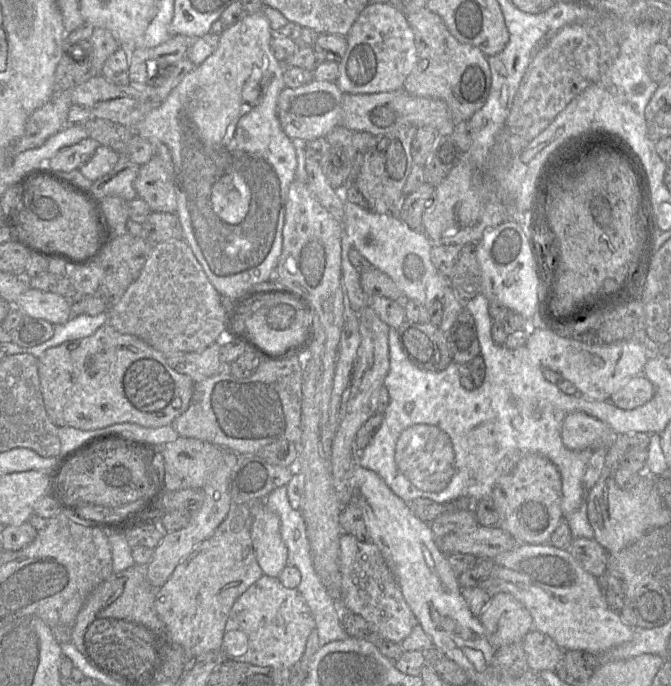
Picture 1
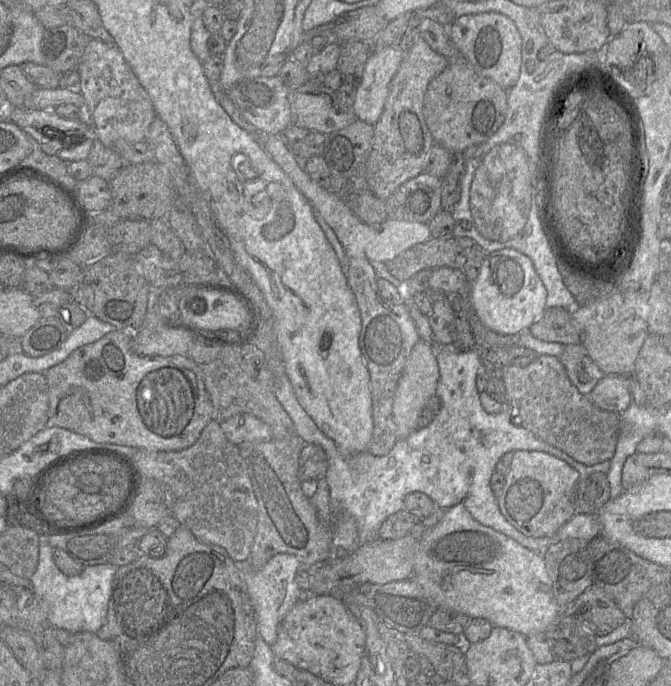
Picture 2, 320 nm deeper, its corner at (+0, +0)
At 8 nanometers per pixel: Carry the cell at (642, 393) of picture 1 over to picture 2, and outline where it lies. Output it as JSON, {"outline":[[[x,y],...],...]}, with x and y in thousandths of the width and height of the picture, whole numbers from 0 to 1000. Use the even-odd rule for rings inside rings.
{"outline":[[[900,547],[876,579],[888,593],[906,601],[927,602],[942,587],[934,555],[921,547]]]}

